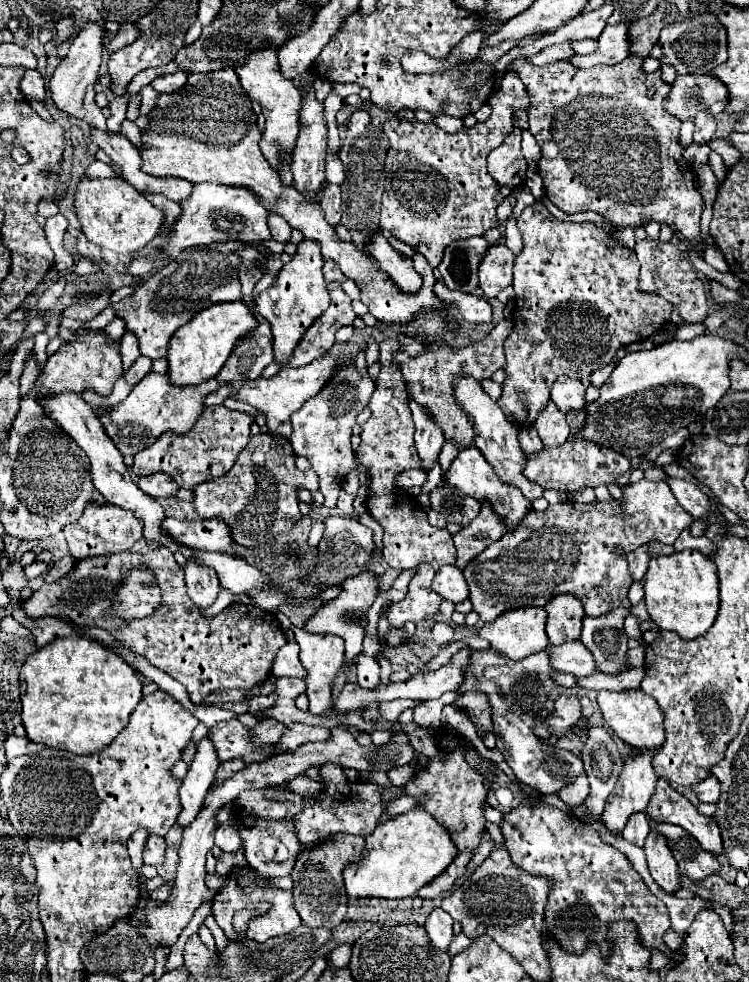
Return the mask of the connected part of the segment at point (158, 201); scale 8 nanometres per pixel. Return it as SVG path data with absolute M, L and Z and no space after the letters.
M144 194L156 208L160 208L160 210L164 210L164 214L166 214L166 226L174 226L176 224L176 220L178 220L178 216L182 214L182 208L180 208L180 204L178 202L172 202L172 200L168 200L168 198L164 198L164 196L160 196L160 194Z

